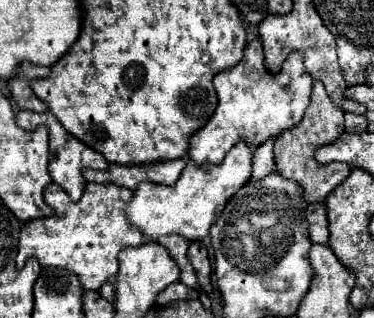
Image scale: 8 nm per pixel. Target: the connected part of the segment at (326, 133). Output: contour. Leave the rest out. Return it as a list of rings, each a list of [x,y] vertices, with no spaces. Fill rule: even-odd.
[[[313,82],[311,104],[309,104],[299,128],[291,128],[291,132],[283,132],[283,136],[279,136],[273,144],[277,172],[283,178],[295,180],[303,188],[303,196],[309,204],[323,202],[327,198],[327,194],[333,192],[351,172],[349,164],[327,164],[327,166],[323,166],[315,160],[315,150],[323,144],[335,142],[343,132],[345,132],[343,110],[337,104],[333,104],[333,100],[327,96],[323,82]]]

